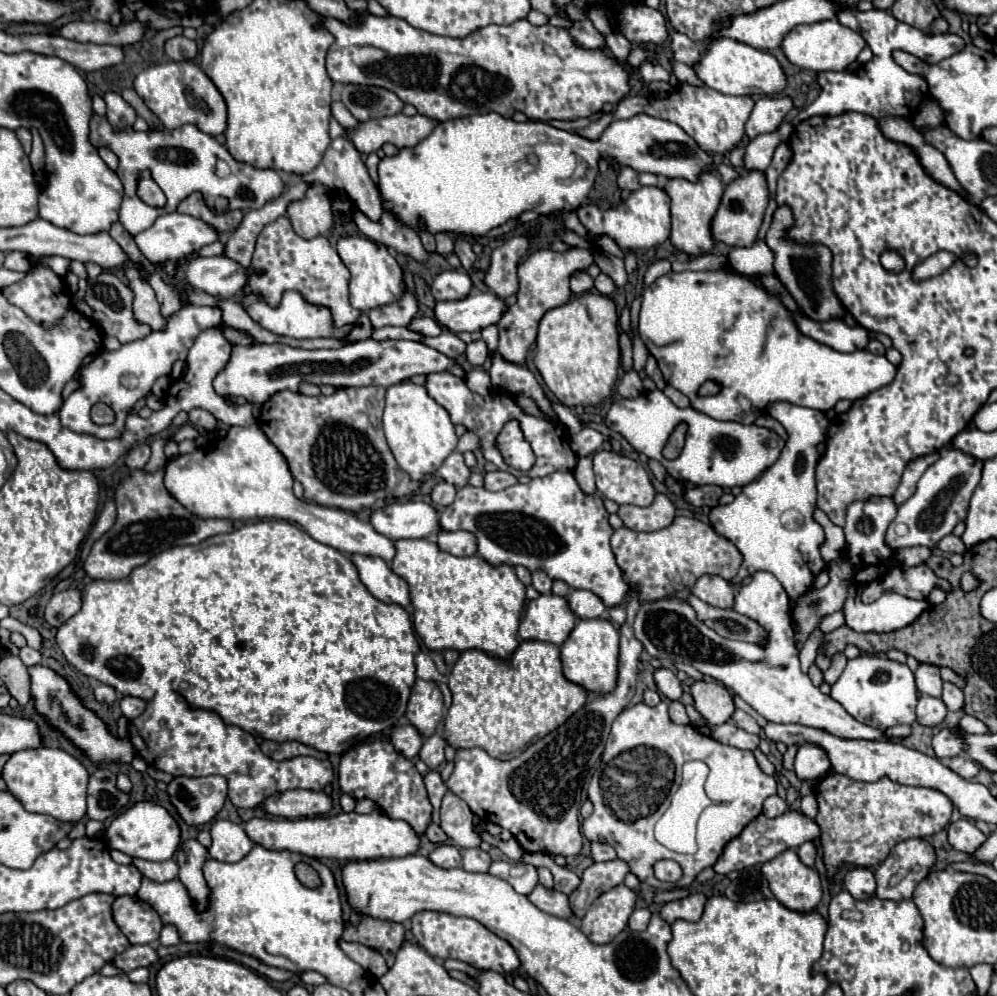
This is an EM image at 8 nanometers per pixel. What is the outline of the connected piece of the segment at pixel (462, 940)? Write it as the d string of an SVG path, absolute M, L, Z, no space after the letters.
M418 912L412 916L412 934L418 944L438 960L454 958L482 970L494 970L498 974L510 974L520 966L516 950L472 918L456 918L444 912Z

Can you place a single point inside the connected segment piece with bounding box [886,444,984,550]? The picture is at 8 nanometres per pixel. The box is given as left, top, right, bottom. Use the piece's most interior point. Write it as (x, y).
(941, 500)

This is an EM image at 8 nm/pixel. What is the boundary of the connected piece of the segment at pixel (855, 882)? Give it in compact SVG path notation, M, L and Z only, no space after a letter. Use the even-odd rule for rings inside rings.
M852 868L844 876L844 886L856 900L868 900L876 892L874 872L870 868Z

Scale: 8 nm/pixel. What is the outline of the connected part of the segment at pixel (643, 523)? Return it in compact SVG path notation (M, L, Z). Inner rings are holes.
M656 494L654 502L646 508L628 506L628 504L620 506L618 516L622 518L624 526L630 530L654 532L654 530L670 526L676 516L676 510L674 510L674 504L664 494Z

